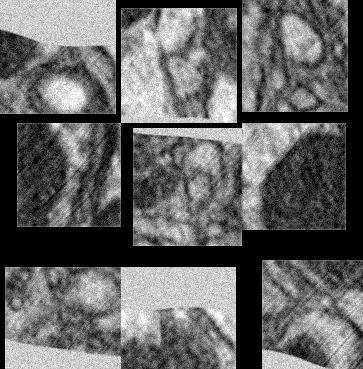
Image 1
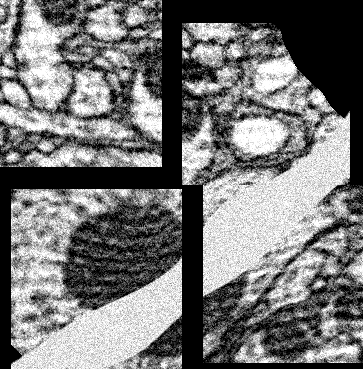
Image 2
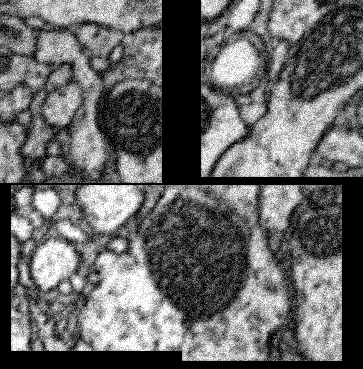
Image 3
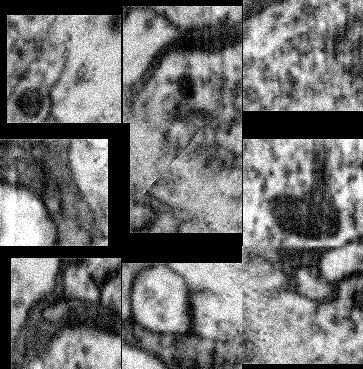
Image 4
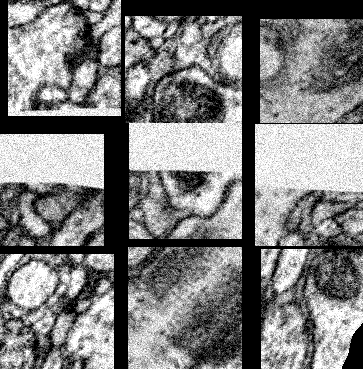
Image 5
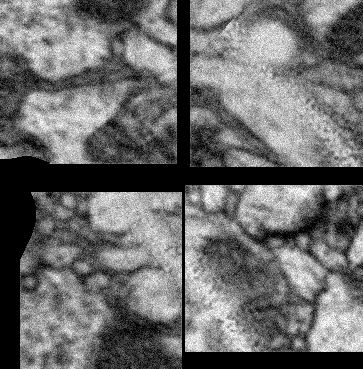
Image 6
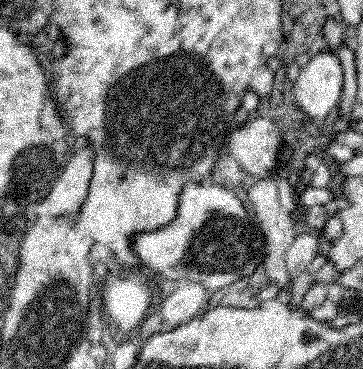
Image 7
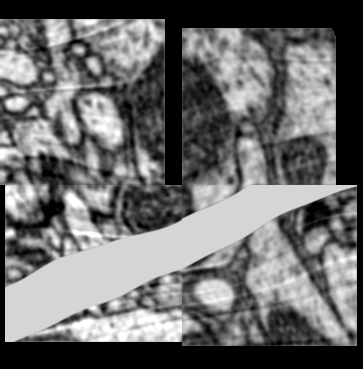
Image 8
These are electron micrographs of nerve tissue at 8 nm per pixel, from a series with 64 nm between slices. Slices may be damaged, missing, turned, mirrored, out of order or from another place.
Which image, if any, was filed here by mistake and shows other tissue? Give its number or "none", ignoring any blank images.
4

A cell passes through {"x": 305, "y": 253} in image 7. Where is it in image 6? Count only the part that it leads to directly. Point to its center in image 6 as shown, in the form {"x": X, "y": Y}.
{"x": 303, "y": 273}

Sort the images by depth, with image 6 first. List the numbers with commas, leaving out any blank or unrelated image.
6, 8, 5, 7, 3, 1, 2

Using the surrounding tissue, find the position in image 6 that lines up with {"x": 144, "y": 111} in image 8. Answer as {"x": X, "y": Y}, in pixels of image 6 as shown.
{"x": 139, "y": 330}

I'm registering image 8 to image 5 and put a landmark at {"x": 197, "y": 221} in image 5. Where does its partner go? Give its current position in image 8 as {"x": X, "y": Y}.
{"x": 153, "y": 184}

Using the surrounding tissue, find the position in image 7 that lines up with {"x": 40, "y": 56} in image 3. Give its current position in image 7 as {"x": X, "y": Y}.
{"x": 326, "y": 290}

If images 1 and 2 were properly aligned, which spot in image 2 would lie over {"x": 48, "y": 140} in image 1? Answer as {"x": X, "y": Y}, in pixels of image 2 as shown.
{"x": 171, "y": 345}

